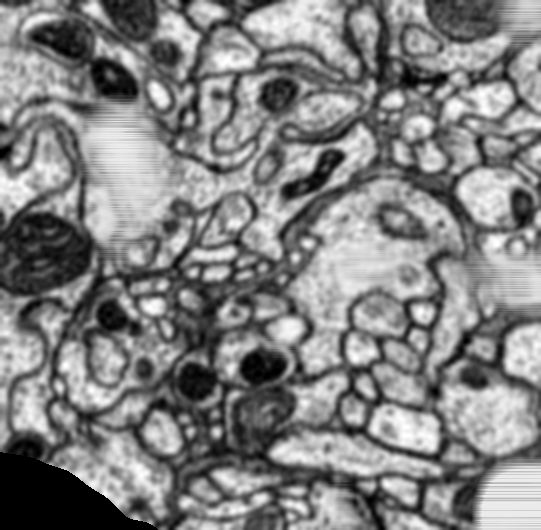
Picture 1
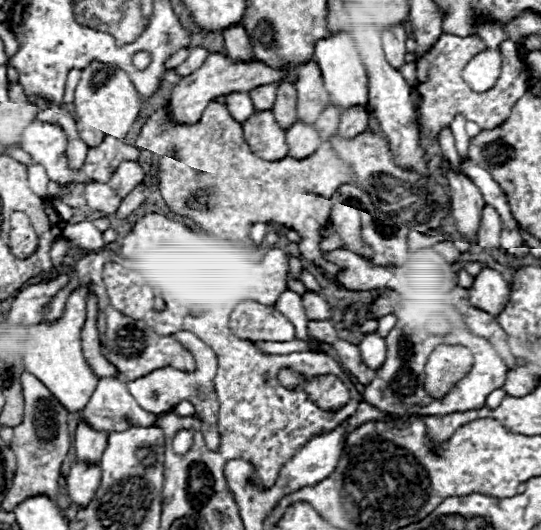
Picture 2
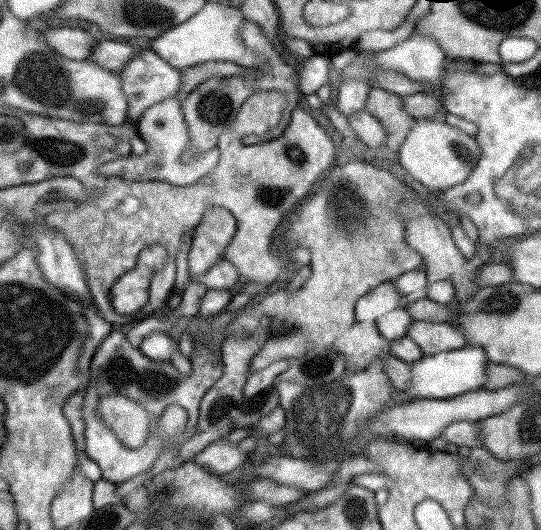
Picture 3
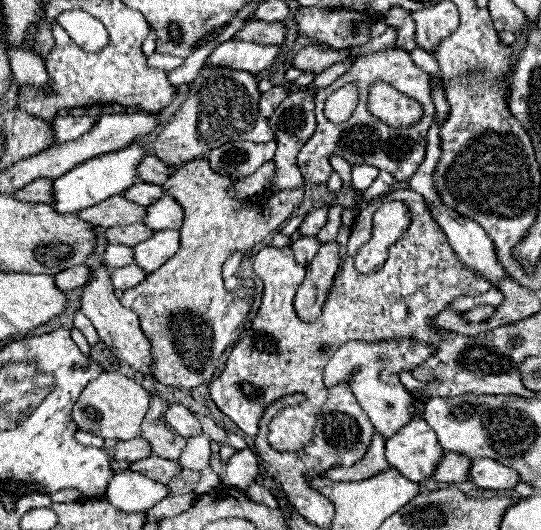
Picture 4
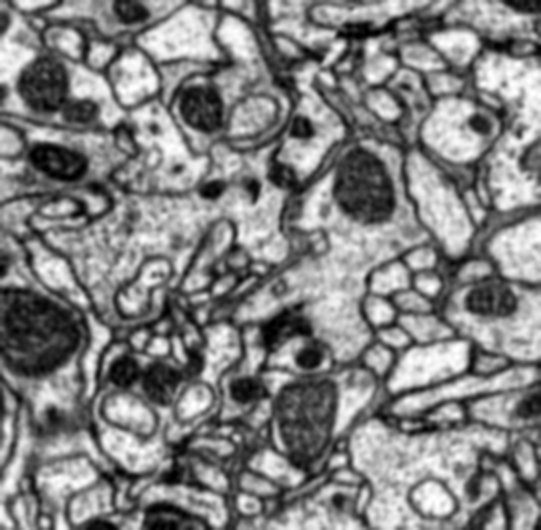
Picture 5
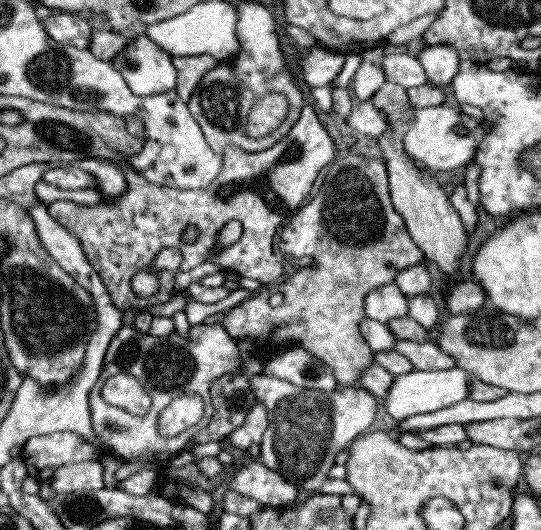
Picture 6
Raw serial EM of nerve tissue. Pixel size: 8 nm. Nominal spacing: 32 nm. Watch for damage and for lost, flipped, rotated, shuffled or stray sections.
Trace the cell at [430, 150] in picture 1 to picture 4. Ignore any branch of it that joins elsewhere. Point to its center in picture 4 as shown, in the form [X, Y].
[182, 421]

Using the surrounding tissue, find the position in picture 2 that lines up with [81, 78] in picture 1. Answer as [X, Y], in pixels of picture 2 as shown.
[214, 513]

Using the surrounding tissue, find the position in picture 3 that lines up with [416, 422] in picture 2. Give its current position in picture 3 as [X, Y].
[82, 380]

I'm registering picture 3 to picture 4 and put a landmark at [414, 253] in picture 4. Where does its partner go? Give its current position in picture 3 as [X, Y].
[110, 258]

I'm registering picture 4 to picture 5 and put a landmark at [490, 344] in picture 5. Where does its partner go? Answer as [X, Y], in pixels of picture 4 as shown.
[43, 211]

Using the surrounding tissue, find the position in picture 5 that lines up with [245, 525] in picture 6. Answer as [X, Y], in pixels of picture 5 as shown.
[255, 505]

